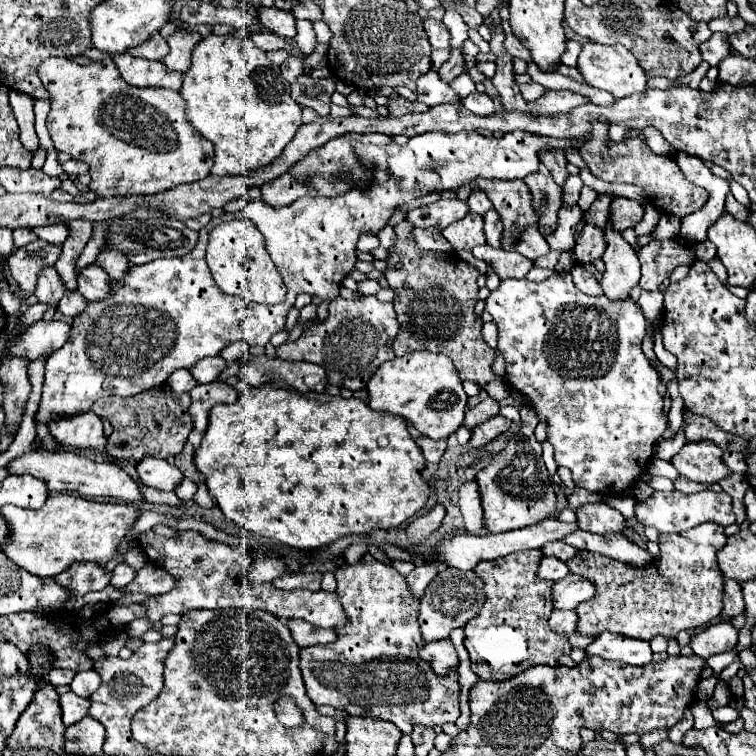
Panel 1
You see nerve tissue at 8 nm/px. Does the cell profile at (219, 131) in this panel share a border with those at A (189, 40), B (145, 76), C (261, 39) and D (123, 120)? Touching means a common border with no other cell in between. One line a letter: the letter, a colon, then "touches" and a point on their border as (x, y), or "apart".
A: touches (191, 54)
B: touches (182, 81)
C: touches (255, 44)
D: touches (196, 130)

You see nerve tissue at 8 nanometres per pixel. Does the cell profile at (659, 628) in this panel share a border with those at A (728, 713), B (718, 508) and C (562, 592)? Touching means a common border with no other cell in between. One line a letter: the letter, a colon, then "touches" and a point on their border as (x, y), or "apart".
A: apart
B: touches (694, 527)
C: touches (589, 581)

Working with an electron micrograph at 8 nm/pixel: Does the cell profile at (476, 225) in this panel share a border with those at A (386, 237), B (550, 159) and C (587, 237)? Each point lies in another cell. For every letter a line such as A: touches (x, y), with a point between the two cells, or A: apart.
A: apart
B: apart
C: apart

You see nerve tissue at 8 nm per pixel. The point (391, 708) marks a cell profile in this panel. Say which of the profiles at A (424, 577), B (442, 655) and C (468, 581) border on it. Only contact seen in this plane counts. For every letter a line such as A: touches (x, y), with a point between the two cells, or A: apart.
A: touches (410, 589)
B: touches (431, 664)
C: touches (419, 622)

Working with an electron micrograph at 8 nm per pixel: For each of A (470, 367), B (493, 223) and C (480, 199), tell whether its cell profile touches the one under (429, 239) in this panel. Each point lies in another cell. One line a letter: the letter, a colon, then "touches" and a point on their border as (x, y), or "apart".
A: touches (424, 249)
B: apart
C: apart

